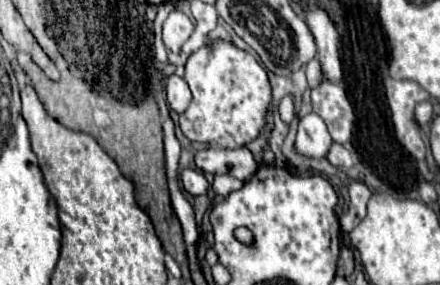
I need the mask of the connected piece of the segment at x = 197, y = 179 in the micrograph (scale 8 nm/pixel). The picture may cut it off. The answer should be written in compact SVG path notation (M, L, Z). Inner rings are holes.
M184 169L180 173L180 181L184 185L184 191L188 191L194 197L204 195L208 191L208 181L200 173L200 169Z

